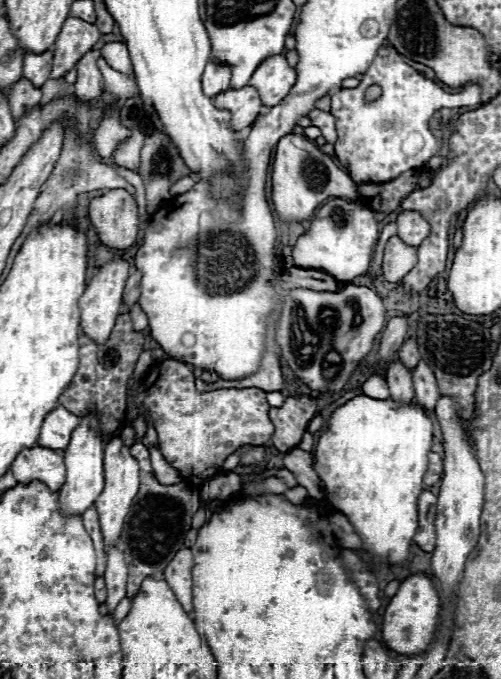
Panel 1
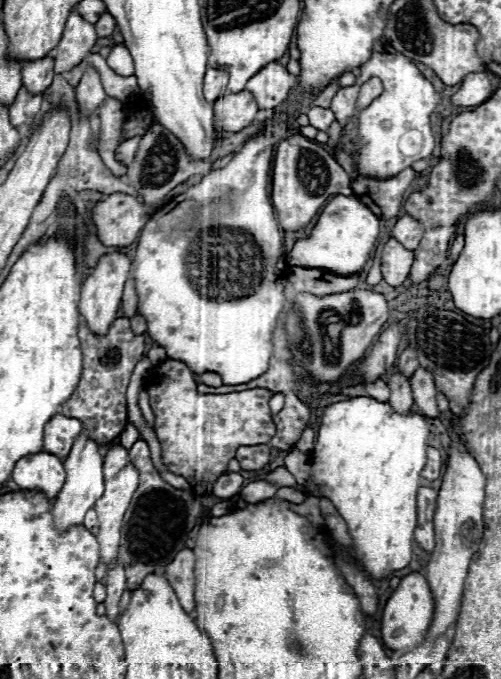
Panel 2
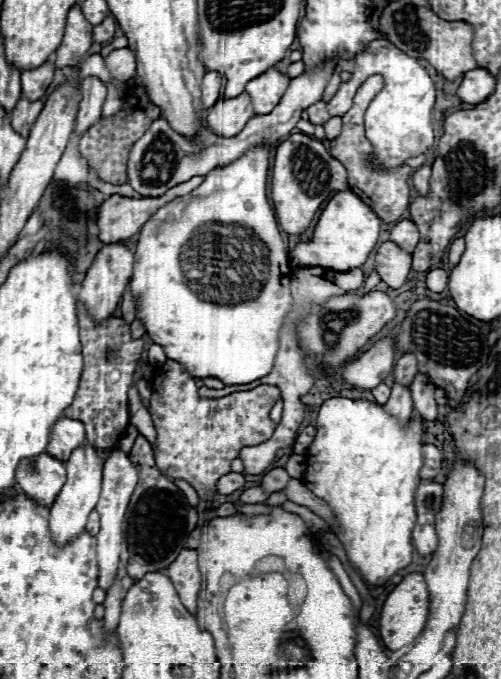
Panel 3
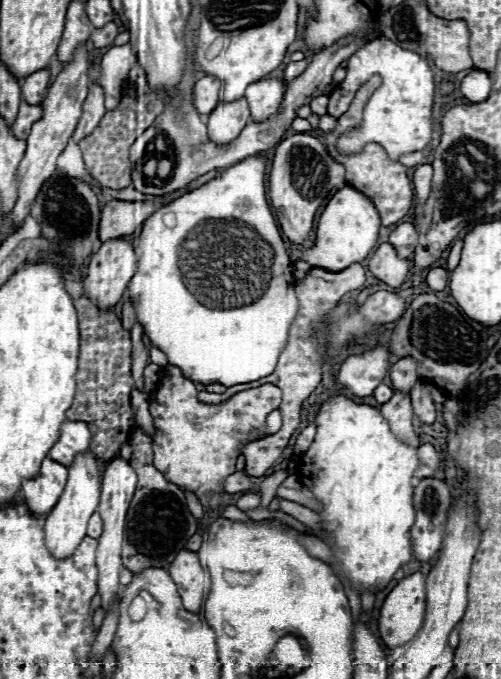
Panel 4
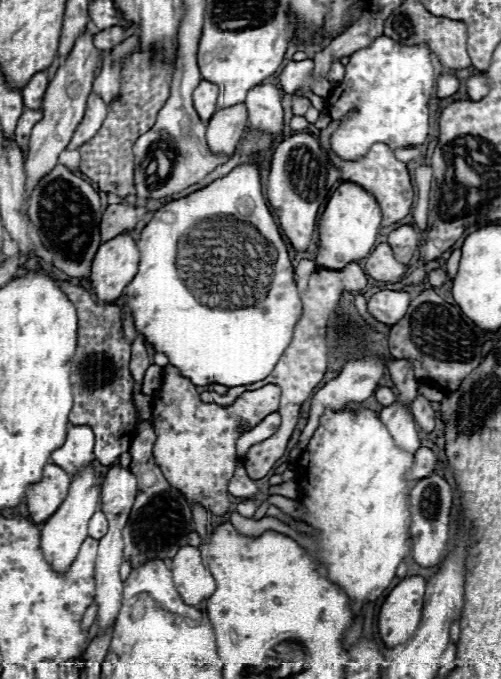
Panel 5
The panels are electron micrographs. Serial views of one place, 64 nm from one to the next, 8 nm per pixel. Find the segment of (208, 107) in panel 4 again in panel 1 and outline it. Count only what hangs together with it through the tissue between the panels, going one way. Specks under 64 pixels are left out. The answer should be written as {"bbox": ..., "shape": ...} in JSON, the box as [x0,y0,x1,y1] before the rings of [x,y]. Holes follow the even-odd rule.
{"bbox":[202,62,230,96],"shape":[[[208,62],[202,74],[202,88],[206,96],[216,96],[230,88],[230,68],[224,64]]]}

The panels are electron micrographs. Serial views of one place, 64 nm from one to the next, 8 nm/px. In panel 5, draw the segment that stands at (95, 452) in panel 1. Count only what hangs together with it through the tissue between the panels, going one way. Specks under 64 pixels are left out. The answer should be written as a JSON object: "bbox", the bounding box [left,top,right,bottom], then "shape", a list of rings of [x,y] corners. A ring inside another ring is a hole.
{"bbox":[42,464,100,572],"shape":[[[88,464],[86,468],[82,468],[80,472],[76,472],[72,476],[68,496],[64,498],[60,508],[44,522],[44,528],[42,528],[42,552],[54,570],[58,570],[58,572],[68,570],[68,566],[76,558],[80,544],[88,538],[86,526],[88,526],[88,520],[92,518],[92,514],[96,512],[98,502],[100,502],[100,486],[98,486],[92,464]]]}

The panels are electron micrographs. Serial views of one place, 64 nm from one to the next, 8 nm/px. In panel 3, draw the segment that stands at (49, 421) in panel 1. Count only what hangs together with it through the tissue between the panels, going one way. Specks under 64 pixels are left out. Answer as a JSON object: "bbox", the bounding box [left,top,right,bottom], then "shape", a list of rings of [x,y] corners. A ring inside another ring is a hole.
{"bbox":[46,418,86,462],"shape":[[[60,418],[50,428],[50,442],[48,442],[46,452],[50,456],[66,462],[70,458],[72,450],[82,446],[84,440],[86,440],[86,432],[84,432],[84,424],[80,424],[80,420]]]}

